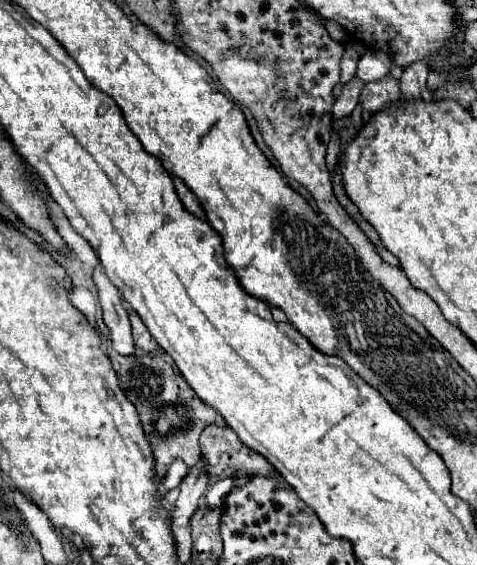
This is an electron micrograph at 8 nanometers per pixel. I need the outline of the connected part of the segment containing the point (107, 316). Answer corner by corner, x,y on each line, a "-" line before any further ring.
101,263
95,265
93,281
95,281
99,303
101,303
101,309
103,309
103,321
107,325
109,333
111,333
113,349
119,355
127,355
127,357
135,355
135,343
133,343
133,337
131,337
127,305
121,297
121,291
105,275

